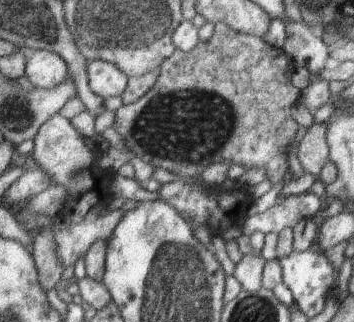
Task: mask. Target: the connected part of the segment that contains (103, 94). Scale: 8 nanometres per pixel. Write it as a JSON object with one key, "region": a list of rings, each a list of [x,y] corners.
{"region":[[[89,60],[86,64],[89,88],[103,100],[120,96],[127,77],[113,64],[104,60]]]}

